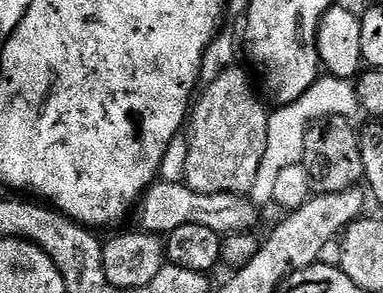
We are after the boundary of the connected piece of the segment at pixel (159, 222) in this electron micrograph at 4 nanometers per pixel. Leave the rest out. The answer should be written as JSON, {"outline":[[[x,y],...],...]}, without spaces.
{"outline":[[[156,181],[142,195],[137,206],[139,222],[148,234],[166,236],[173,228],[181,228],[181,224],[205,224],[205,228],[213,228],[221,236],[246,234],[254,231],[259,222],[260,207],[250,197],[241,194],[202,194],[193,191],[183,182],[169,183]]]}

